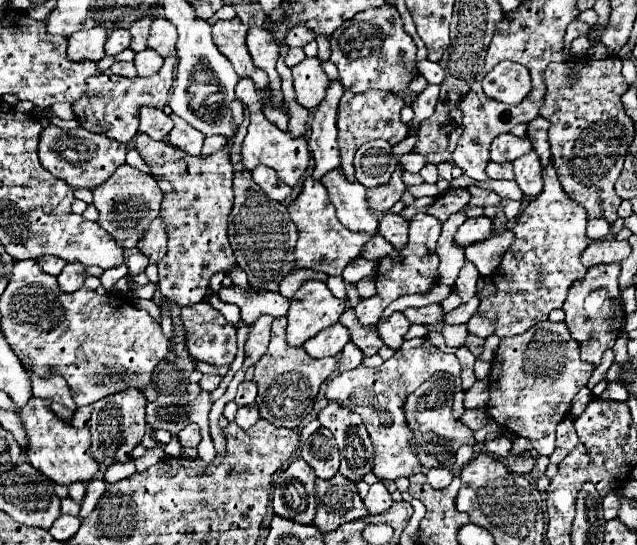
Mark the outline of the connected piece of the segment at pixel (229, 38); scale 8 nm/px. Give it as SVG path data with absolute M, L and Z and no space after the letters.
M237 17L229 19L229 21L219 19L213 25L213 41L215 41L217 49L233 63L235 73L239 77L253 79L259 89L267 89L269 77L267 77L267 73L263 73L259 67L253 65L251 55L245 45L245 37L247 37L247 27Z

